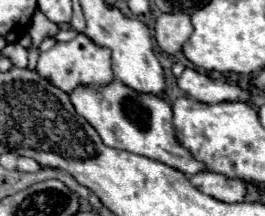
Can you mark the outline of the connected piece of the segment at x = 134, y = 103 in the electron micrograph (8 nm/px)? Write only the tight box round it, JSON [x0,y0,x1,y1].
[70,80,208,176]

